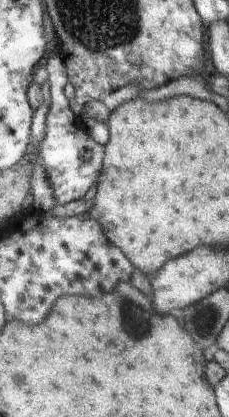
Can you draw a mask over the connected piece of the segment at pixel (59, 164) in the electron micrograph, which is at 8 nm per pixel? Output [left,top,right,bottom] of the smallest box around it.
[39,52,105,206]

